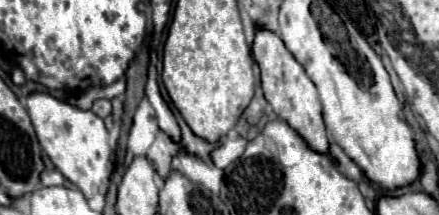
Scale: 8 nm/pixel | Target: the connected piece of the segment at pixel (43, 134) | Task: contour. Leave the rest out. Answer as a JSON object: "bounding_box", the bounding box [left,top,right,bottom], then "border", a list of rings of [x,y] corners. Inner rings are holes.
{"bounding_box":[25,93,113,199],"border":[[[31,93],[25,99],[31,123],[35,127],[41,149],[53,161],[53,165],[63,173],[65,179],[75,183],[83,195],[89,199],[95,189],[101,193],[109,187],[109,177],[113,171],[113,151],[109,147],[109,133],[103,125],[103,119],[93,111],[83,111],[75,105],[63,103],[49,93]]]}

